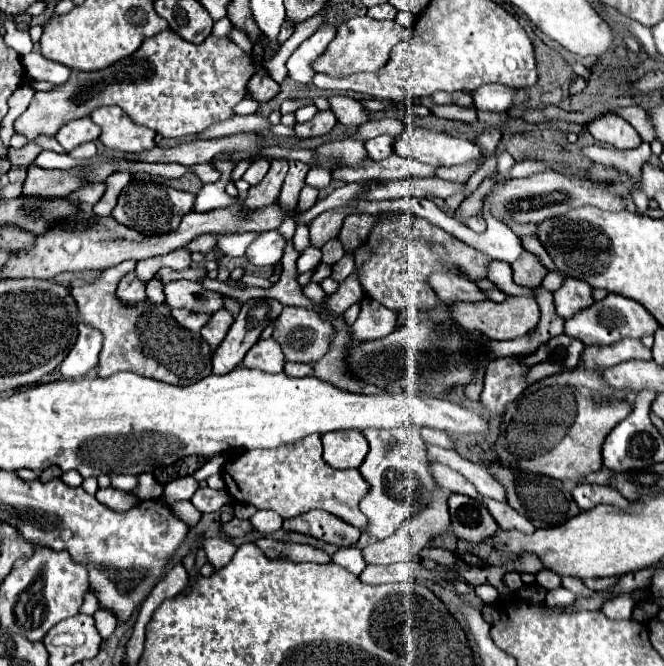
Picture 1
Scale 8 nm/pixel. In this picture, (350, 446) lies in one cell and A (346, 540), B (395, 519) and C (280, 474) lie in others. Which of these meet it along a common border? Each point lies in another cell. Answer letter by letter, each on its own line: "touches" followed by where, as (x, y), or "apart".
A: apart
B: touches (368, 448)
C: touches (329, 464)

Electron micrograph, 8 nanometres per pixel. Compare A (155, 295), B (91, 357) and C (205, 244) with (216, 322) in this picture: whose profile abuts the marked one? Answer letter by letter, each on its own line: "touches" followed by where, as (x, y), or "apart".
A: apart
B: apart
C: apart

